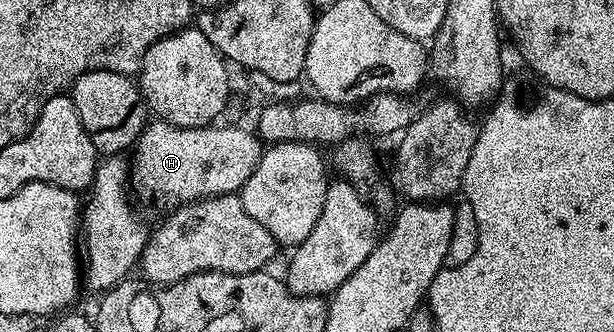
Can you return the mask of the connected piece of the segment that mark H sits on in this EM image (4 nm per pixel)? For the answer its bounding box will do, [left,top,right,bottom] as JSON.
[132,119,264,211]

